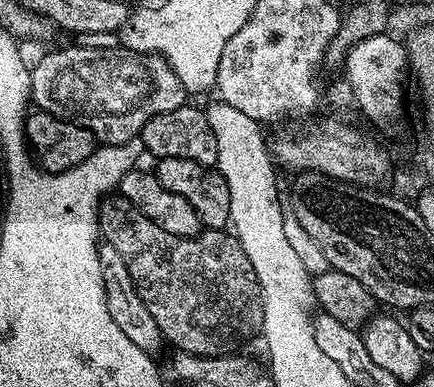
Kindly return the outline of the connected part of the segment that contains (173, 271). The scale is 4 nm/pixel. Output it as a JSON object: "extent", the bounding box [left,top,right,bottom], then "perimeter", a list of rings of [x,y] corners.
{"extent":[99,194,263,358],"perimeter":[[[122,194],[117,196],[106,196],[99,204],[99,233],[102,241],[117,248],[117,252],[125,260],[125,268],[129,268],[129,276],[133,280],[136,290],[138,290],[141,300],[145,304],[145,308],[149,308],[149,316],[153,316],[153,320],[157,320],[157,328],[164,336],[168,343],[175,345],[176,351],[185,354],[196,354],[202,358],[222,358],[230,355],[238,348],[242,342],[247,342],[251,337],[258,335],[263,328],[263,293],[261,292],[261,284],[257,280],[257,272],[253,268],[253,264],[249,264],[249,256],[245,256],[245,248],[241,248],[238,238],[234,233],[228,232],[226,229],[208,230],[204,229],[198,238],[182,238],[181,236],[173,236],[173,232],[165,232],[165,228],[161,228],[157,224],[153,224],[153,220],[149,220],[141,213],[136,206],[129,204],[129,200],[125,200]]]}

